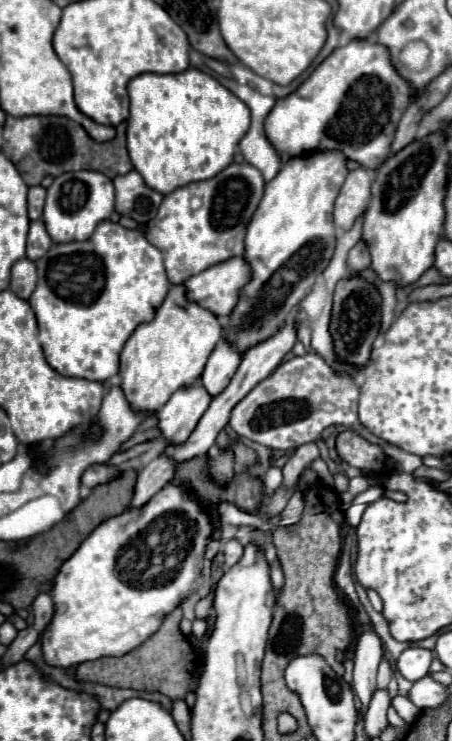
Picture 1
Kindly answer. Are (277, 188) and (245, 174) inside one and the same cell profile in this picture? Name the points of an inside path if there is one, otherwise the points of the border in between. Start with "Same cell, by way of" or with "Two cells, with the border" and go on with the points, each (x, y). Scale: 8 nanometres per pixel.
Two cells, with the border (243, 255), (246, 231), (248, 225), (251, 223), (255, 210), (257, 210), (259, 204), (261, 203), (261, 200), (263, 199), (264, 187), (266, 183)

